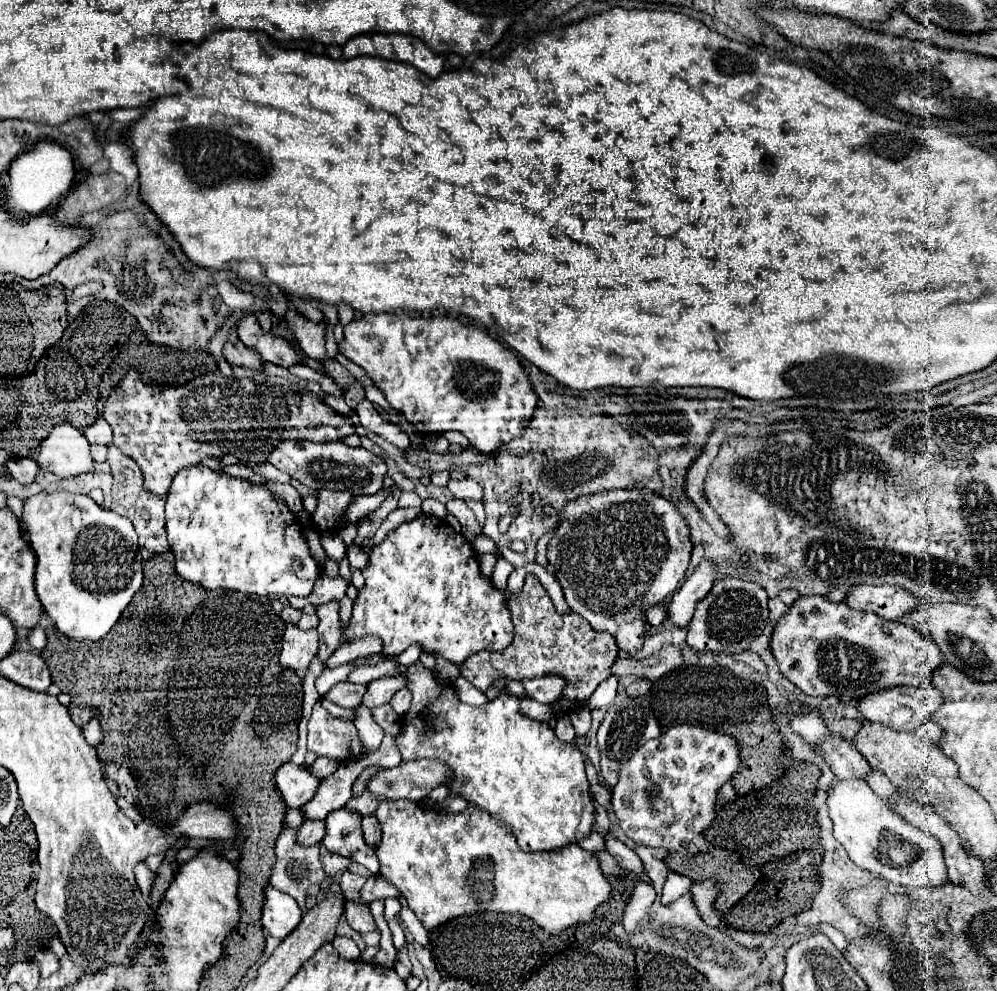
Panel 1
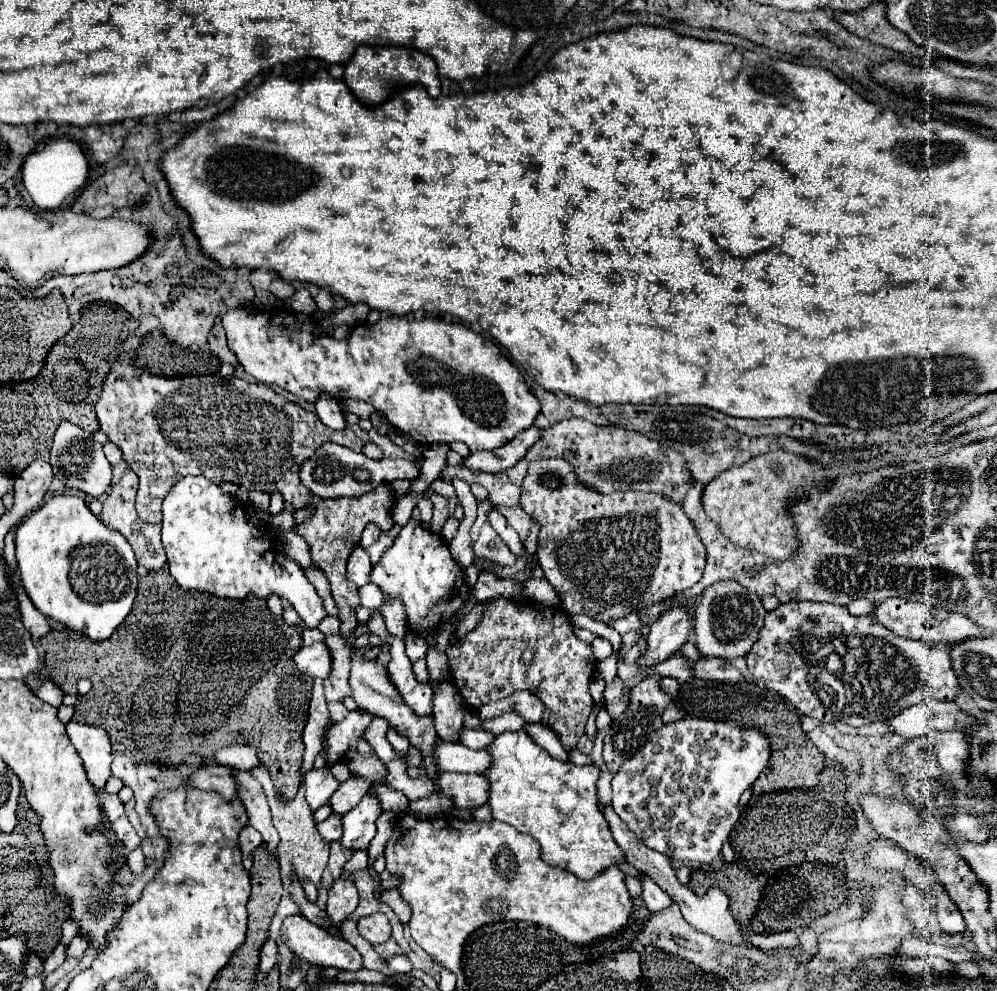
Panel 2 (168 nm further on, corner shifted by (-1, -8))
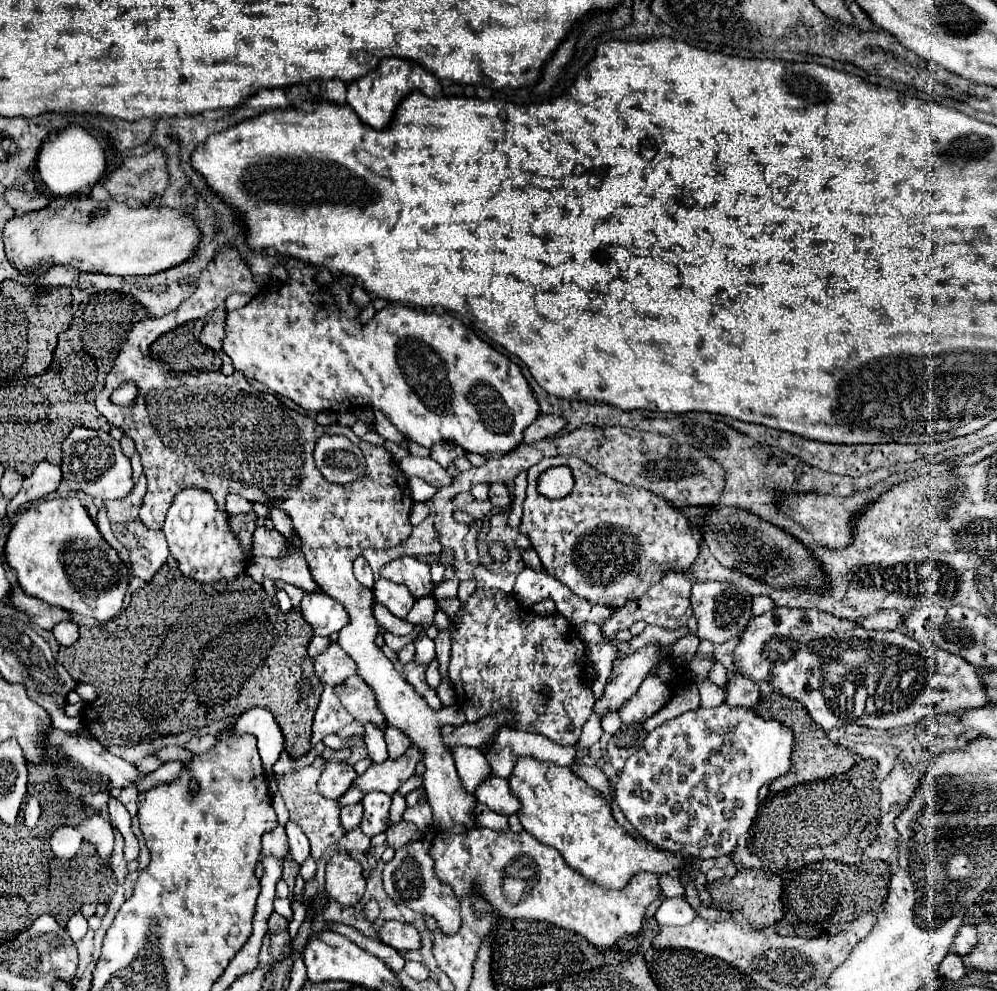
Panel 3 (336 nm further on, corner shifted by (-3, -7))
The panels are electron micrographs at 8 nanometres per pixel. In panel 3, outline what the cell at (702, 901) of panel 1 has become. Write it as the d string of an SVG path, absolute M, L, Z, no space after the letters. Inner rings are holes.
M572 765L572 769L576 771L578 777L582 777L590 787L594 787L596 791L600 791L600 795L612 803L612 793L610 793L610 781L608 777L598 769L598 767L578 767L578 765Z

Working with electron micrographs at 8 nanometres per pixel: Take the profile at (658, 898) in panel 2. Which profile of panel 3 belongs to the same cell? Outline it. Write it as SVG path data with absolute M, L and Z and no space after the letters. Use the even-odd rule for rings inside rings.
M682 897L664 899L654 915L658 925L686 925L694 917L696 917L696 913L690 909L690 905Z

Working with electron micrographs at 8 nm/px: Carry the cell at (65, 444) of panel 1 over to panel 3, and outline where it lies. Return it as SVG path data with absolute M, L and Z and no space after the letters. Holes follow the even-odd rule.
M74 427L70 435L62 441L62 463L60 463L64 481L74 491L84 491L96 499L122 499L126 497L132 483L130 461L122 455L120 445L106 431L96 431L88 427Z

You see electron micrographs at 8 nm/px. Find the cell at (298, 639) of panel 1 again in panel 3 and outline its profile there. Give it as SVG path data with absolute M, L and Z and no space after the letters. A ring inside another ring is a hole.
M330 643L324 653L314 657L314 671L326 685L334 687L346 677L354 675L356 667L350 655L338 643Z

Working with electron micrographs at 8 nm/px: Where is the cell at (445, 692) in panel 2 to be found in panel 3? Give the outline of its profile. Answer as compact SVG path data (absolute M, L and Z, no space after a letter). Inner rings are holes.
M454 747L452 749L456 767L458 767L458 777L462 783L462 789L466 793L474 793L474 789L478 787L478 783L482 779L486 779L486 775L490 775L490 765L482 753L482 749L474 749L474 747Z

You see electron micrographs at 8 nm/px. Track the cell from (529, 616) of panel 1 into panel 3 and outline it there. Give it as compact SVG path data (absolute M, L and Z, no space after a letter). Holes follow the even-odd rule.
M476 589L468 601L462 605L458 599L438 601L452 619L462 609L456 633L452 633L452 653L448 665L448 677L456 691L456 705L462 707L470 723L494 713L502 707L516 711L516 721L512 727L520 731L540 733L558 745L576 745L580 731L594 709L594 695L584 683L582 657L586 653L584 641L578 637L576 627L560 613L534 615L530 609L522 607L514 595L506 595L498 589Z

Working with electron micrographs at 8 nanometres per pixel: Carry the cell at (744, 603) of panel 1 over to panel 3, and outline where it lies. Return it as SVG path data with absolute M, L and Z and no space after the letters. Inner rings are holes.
M696 583L692 587L692 611L694 617L698 621L698 629L696 635L700 639L708 639L714 645L726 643L734 637L742 637L746 623L752 619L752 595L744 593L744 591L736 591L734 583Z

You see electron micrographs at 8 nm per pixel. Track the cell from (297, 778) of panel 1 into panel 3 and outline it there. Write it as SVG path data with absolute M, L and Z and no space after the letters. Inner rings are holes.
M326 763L318 781L318 793L326 799L338 799L350 789L356 771L348 763Z

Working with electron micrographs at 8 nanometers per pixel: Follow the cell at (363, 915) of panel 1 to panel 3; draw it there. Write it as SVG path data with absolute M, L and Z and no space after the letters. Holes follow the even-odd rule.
M386 921L380 931L378 931L380 941L384 941L386 945L398 949L398 951L406 951L406 949L420 949L420 935L414 929L414 925L408 923L400 923L400 921Z

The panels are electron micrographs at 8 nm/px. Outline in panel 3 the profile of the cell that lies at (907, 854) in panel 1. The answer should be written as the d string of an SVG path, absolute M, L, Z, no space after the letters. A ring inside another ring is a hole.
M968 911L968 915L966 915L966 919L964 919L964 923L960 925L960 929L958 929L958 935L956 935L956 939L954 939L954 951L958 953L958 955L966 955L966 953L970 953L970 949L976 945L976 925L974 923L968 923L968 919L970 919L970 911Z

